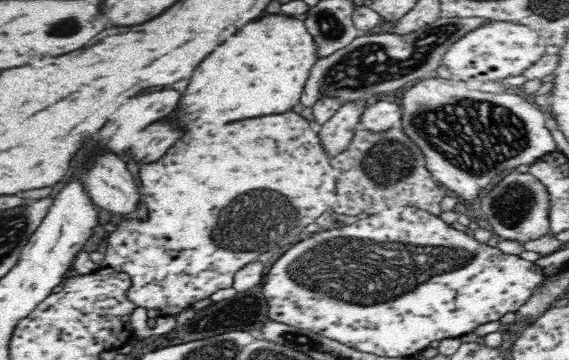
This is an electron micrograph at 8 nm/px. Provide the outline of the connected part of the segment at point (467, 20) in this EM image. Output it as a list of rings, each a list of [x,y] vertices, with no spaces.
[[[439,17],[405,35],[363,33],[343,49],[317,60],[303,89],[301,103],[312,108],[323,98],[335,98],[343,105],[357,100],[376,100],[379,95],[395,92],[409,81],[427,78],[427,73],[440,65],[450,45],[489,22],[492,20],[488,17]]]

